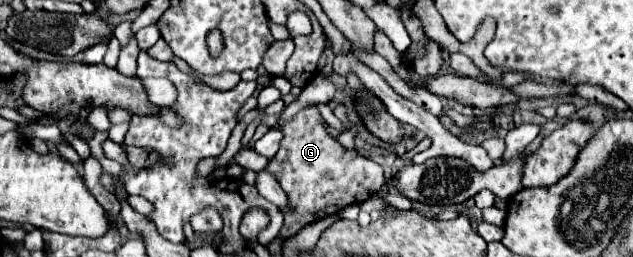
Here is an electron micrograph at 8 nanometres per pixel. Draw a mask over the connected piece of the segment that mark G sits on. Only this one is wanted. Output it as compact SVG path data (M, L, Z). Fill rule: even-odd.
M315 105L295 113L293 119L281 125L281 133L281 147L265 169L281 183L293 209L291 213L285 211L283 231L279 233L283 241L297 235L309 223L315 223L327 215L335 215L349 205L363 203L371 197L371 193L379 193L383 183L387 183L381 167L375 161L345 149L325 131L323 117Z

